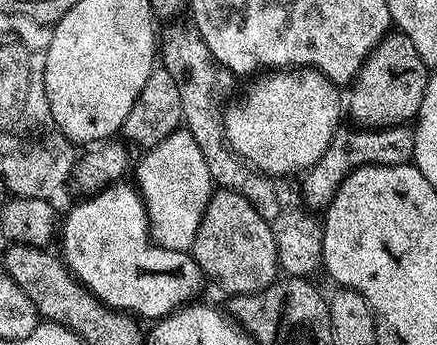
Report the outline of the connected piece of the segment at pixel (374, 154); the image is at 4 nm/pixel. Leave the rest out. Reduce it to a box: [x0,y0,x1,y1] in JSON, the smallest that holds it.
[300,125,414,211]

